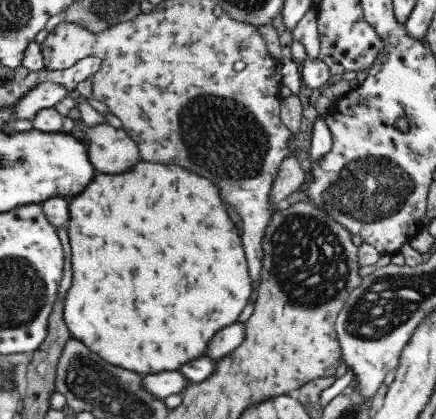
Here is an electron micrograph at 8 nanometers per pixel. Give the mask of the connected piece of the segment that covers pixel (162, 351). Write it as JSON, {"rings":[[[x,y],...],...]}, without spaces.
{"rings":[[[139,162],[139,166],[135,166],[135,170],[125,172],[125,174],[117,174],[117,176],[97,174],[97,178],[93,178],[93,182],[79,196],[72,198],[68,206],[69,220],[66,224],[66,233],[69,238],[69,246],[71,246],[71,274],[73,276],[70,280],[71,288],[66,290],[65,298],[63,298],[62,319],[70,336],[82,342],[101,360],[140,375],[179,370],[179,366],[187,364],[193,358],[203,356],[205,346],[215,332],[236,322],[235,320],[247,304],[253,286],[251,286],[251,277],[245,268],[243,248],[241,248],[237,230],[233,228],[231,220],[227,218],[227,212],[217,196],[217,188],[213,184],[209,184],[209,180],[199,178],[179,166]]]}

